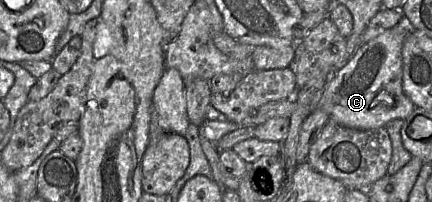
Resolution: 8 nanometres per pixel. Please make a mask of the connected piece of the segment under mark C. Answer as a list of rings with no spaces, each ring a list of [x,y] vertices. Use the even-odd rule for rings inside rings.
[[[400,24],[361,44],[348,61],[331,75],[317,108],[326,112],[337,124],[360,130],[385,128],[392,120],[406,120],[416,107],[402,85],[402,46],[411,30]]]

